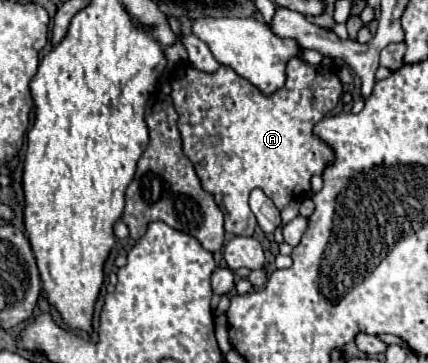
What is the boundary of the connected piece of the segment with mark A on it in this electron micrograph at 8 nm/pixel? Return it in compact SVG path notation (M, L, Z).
M291 58L287 64L287 82L281 90L271 96L263 96L251 82L241 78L227 66L221 66L215 74L199 72L191 66L175 70L171 76L171 98L179 114L179 132L183 140L183 150L193 162L201 186L211 194L223 196L225 212L225 232L235 236L251 236L257 222L249 208L249 194L261 188L273 204L283 210L293 198L311 190L311 176L321 174L325 164L333 160L333 152L313 136L313 126L323 120L339 102L343 94L343 84L331 66L307 66L299 58Z

